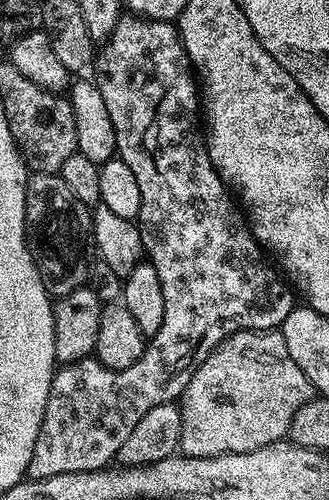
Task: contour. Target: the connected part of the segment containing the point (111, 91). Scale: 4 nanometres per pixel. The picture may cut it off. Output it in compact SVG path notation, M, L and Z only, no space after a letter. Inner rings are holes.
M122 16L117 21L117 26L113 29L113 34L108 42L96 51L96 70L95 81L97 87L99 92L103 92L103 101L107 103L107 112L111 112L111 124L115 124L117 154L123 160L123 164L127 164L127 168L131 168L131 172L135 172L135 181L139 184L141 207L136 221L141 227L141 239L145 245L144 253L147 255L147 260L155 268L155 272L159 272L159 284L163 284L163 300L165 301L163 328L159 328L159 332L155 332L155 336L148 339L143 356L139 356L139 360L135 360L135 364L131 364L131 368L108 370L102 362L97 361L96 357L90 356L81 362L70 362L62 365L54 373L51 392L47 396L47 408L43 416L43 424L39 428L39 436L35 440L35 452L31 452L28 477L32 480L43 480L67 472L106 469L116 459L119 448L123 448L123 440L127 440L127 436L131 436L131 432L135 432L135 424L139 424L139 420L143 420L143 416L147 416L147 412L151 412L151 408L159 408L159 404L167 404L168 402L176 403L180 399L181 393L187 388L191 376L195 376L199 364L203 364L203 360L207 360L207 356L219 343L225 341L229 335L236 334L238 330L264 332L280 327L295 307L295 301L293 301L294 291L291 289L290 283L276 269L273 271L269 267L270 259L263 253L261 243L254 238L246 215L239 209L238 203L231 197L230 191L211 164L209 148L202 131L201 134L197 131L196 114L197 110L199 114L199 86L191 73L191 63L185 51L185 45L181 43L181 36L176 25L173 22L160 22L154 18Z

